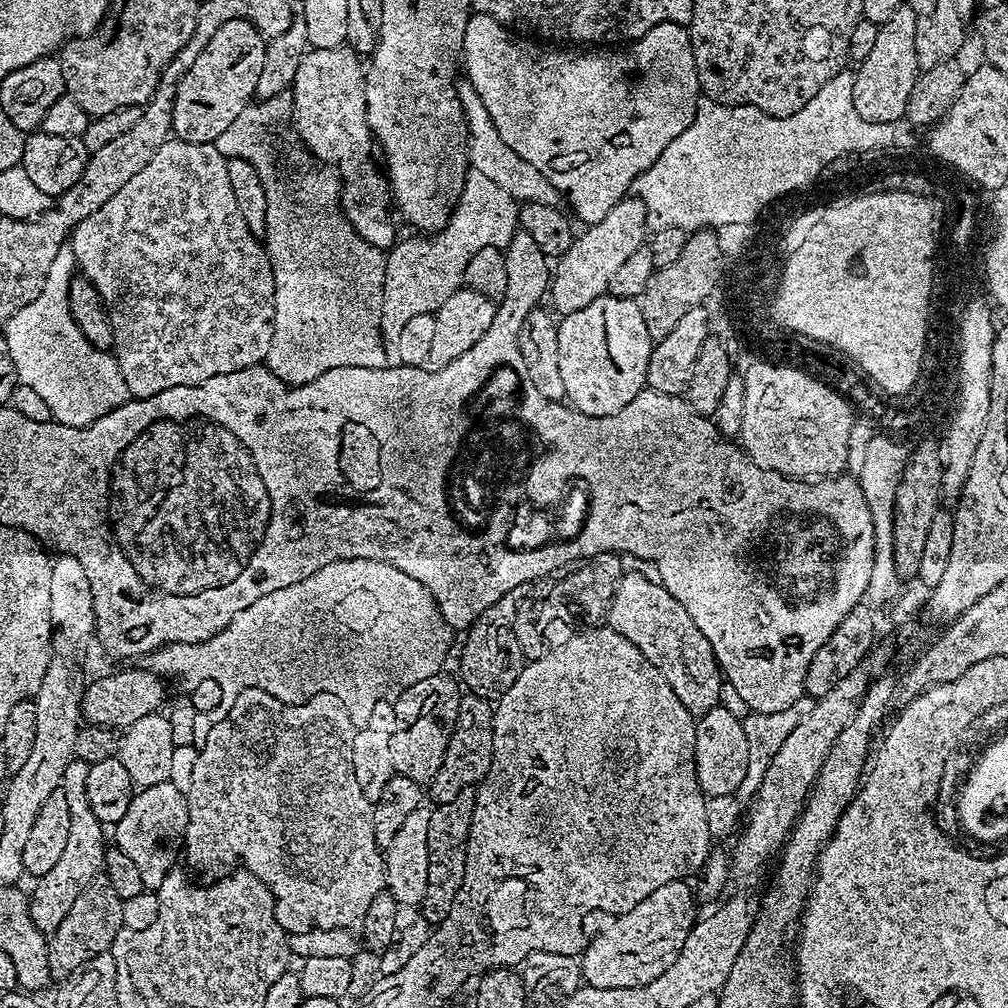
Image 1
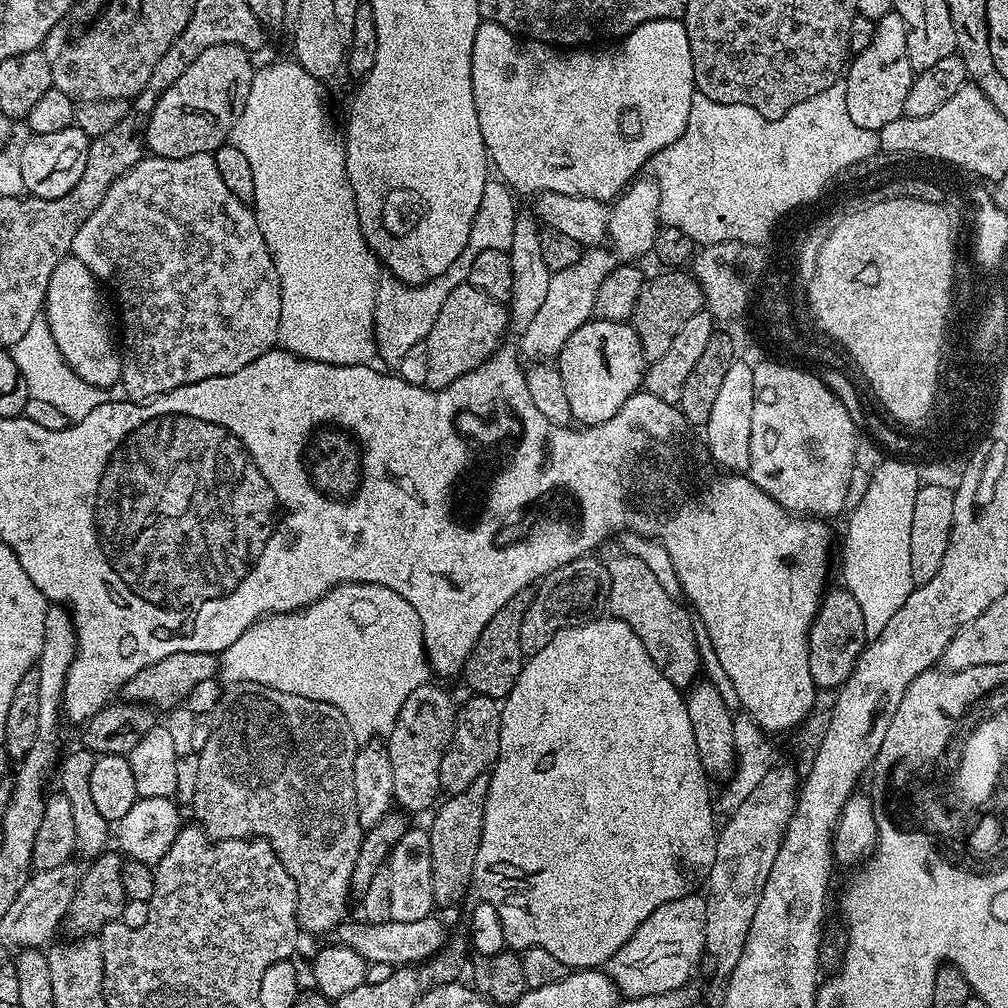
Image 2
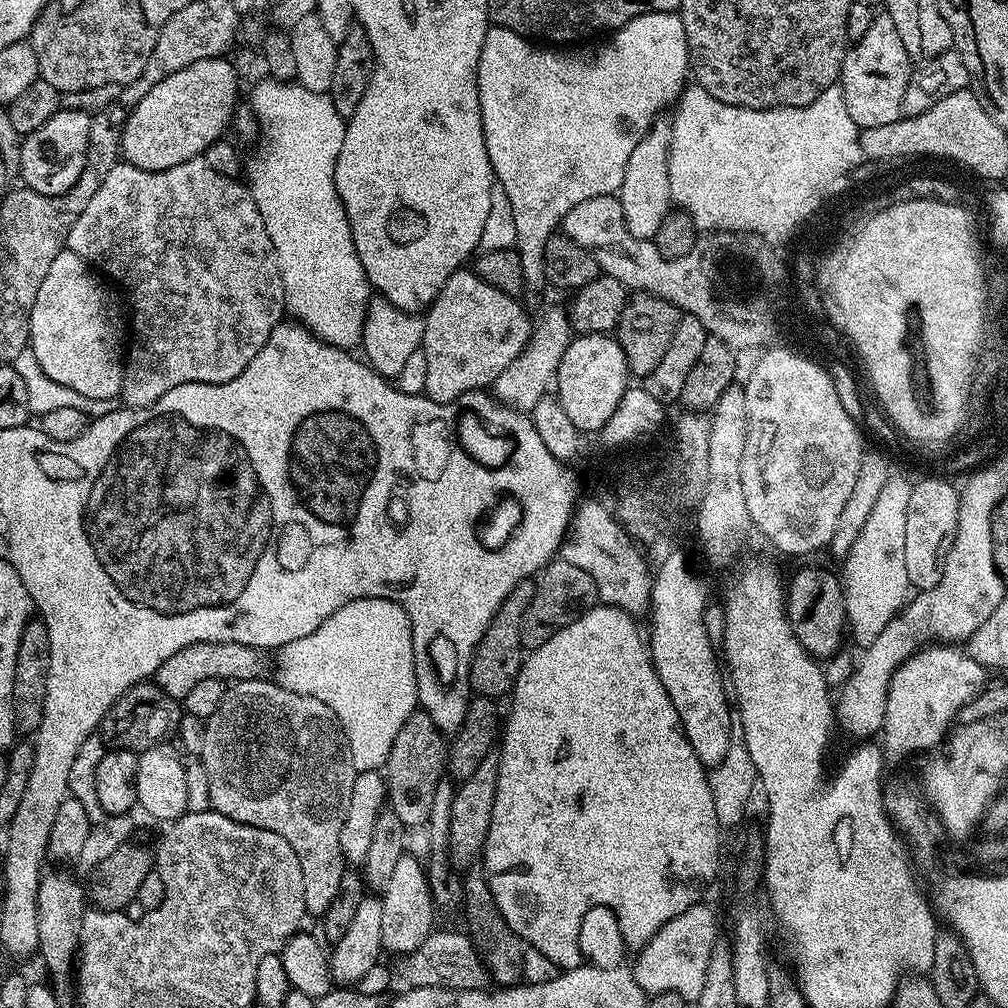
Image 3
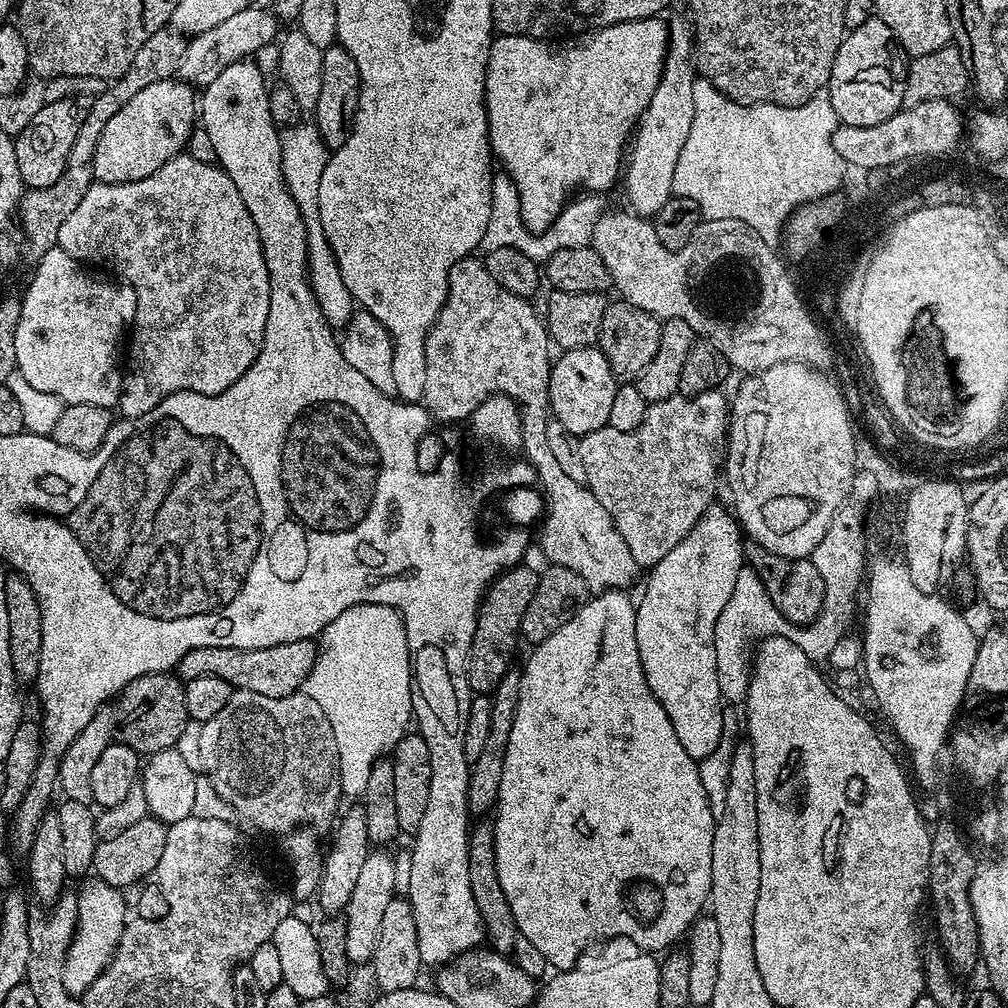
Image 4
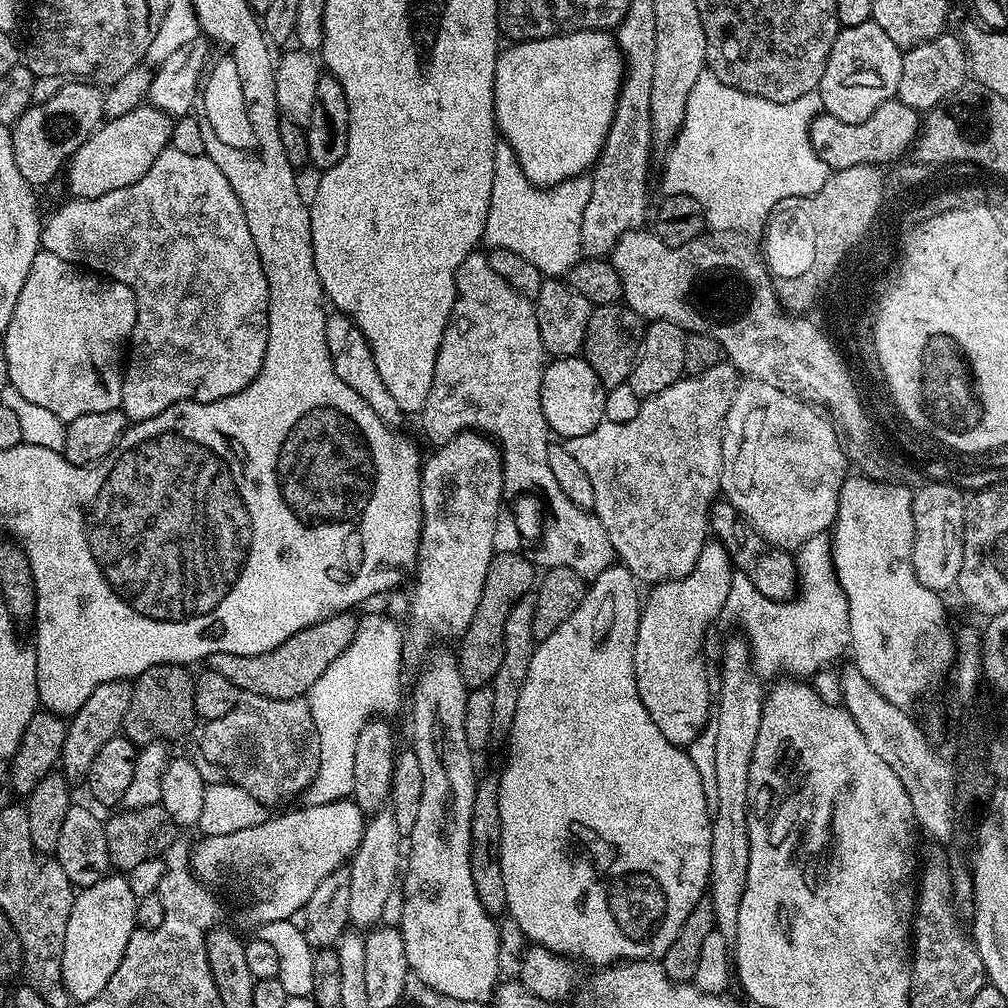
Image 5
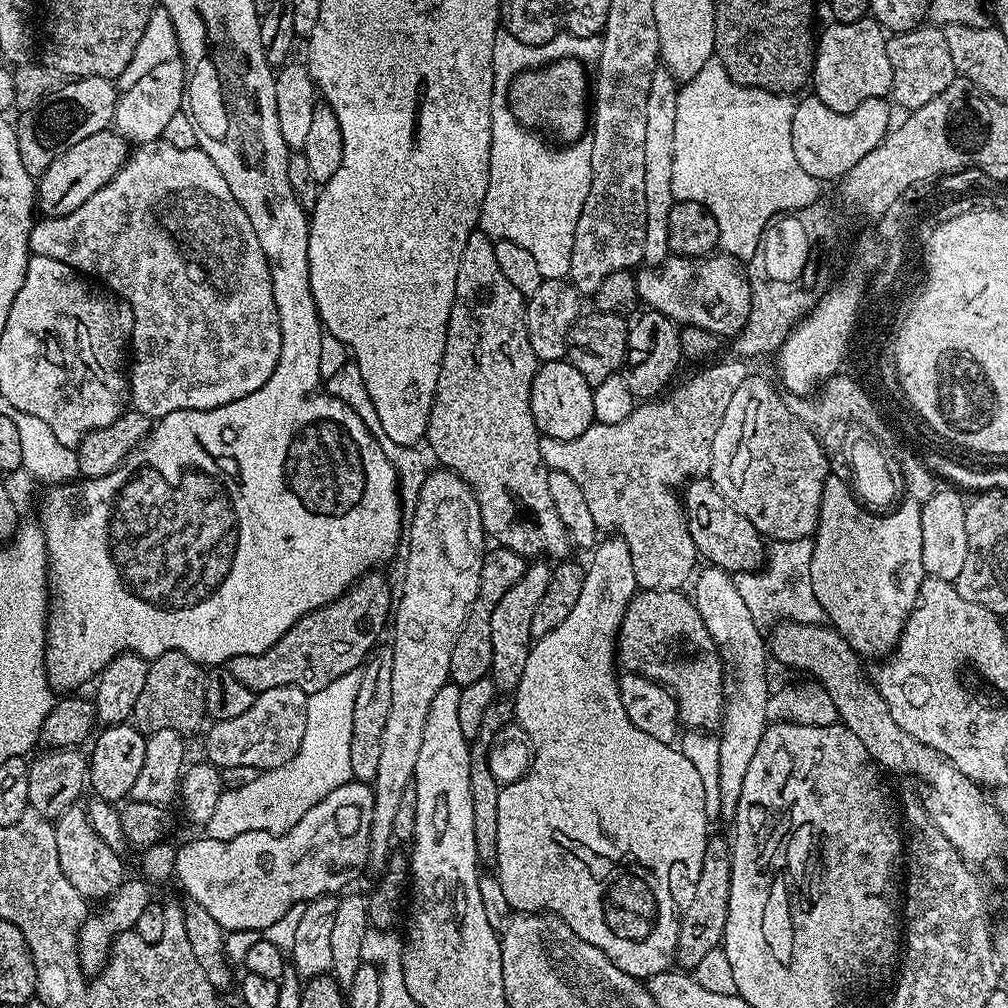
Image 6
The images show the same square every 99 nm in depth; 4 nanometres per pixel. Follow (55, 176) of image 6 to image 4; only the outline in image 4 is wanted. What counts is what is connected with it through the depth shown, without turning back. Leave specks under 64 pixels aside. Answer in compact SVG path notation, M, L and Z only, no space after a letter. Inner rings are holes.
M179 78L150 82L138 90L110 122L98 138L92 163L92 179L101 184L125 184L150 178L154 170L162 170L166 162L187 149L188 139L198 124L198 92Z

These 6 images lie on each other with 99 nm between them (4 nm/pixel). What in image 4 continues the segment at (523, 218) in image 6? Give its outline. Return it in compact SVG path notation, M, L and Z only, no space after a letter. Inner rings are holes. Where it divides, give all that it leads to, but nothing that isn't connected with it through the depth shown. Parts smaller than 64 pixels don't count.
M500 170L492 177L492 205L490 222L486 222L486 234L482 234L480 248L485 253L490 250L513 248L537 262L547 262L555 252L583 248L591 241L594 222L605 211L605 197L600 194L580 194L565 204L558 218L544 232L531 232L522 222L522 210L518 202L518 190L507 172Z

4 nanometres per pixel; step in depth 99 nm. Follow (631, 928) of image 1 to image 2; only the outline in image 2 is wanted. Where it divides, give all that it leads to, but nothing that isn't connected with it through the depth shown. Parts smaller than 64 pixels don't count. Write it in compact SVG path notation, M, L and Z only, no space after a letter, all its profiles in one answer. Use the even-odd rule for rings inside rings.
M693 894L666 902L634 930L634 934L608 959L608 977L616 983L617 993L625 997L666 994L689 983L700 956L705 955L706 899Z

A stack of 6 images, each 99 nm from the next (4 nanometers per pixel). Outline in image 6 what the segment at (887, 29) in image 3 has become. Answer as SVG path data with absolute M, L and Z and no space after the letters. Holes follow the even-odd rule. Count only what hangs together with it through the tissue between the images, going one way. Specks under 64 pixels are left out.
M872 18L854 22L832 22L829 25L824 33L822 31L819 33L816 42L816 61L812 64L810 77L810 88L814 95L822 102L826 102L830 110L839 112L854 110L854 106L866 102L866 98L887 97L892 90L892 71L885 29Z

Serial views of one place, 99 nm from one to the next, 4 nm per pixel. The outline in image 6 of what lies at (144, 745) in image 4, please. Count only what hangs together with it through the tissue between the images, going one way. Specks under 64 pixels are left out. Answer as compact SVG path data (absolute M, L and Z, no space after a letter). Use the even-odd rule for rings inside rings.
M167 652L155 656L149 663L146 683L142 685L142 694L138 694L138 702L134 702L131 723L145 734L158 730L178 730L182 734L198 731L200 723L206 720L205 675L205 669L201 665L181 652Z

